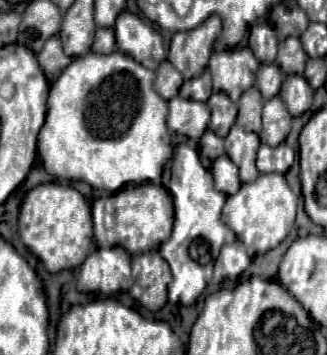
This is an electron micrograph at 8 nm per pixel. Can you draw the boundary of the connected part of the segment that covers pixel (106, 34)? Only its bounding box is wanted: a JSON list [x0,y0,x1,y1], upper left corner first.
[92,29,114,53]

